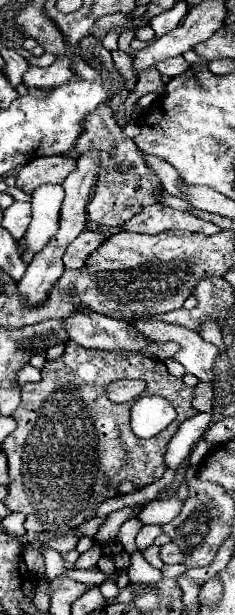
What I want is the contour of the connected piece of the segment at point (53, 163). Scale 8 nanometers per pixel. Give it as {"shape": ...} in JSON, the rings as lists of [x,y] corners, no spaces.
{"shape":[[[46,156],[40,160],[32,160],[18,170],[16,186],[32,194],[40,184],[46,184],[46,182],[62,184],[64,178],[74,168],[76,168],[76,160],[72,156]]]}

